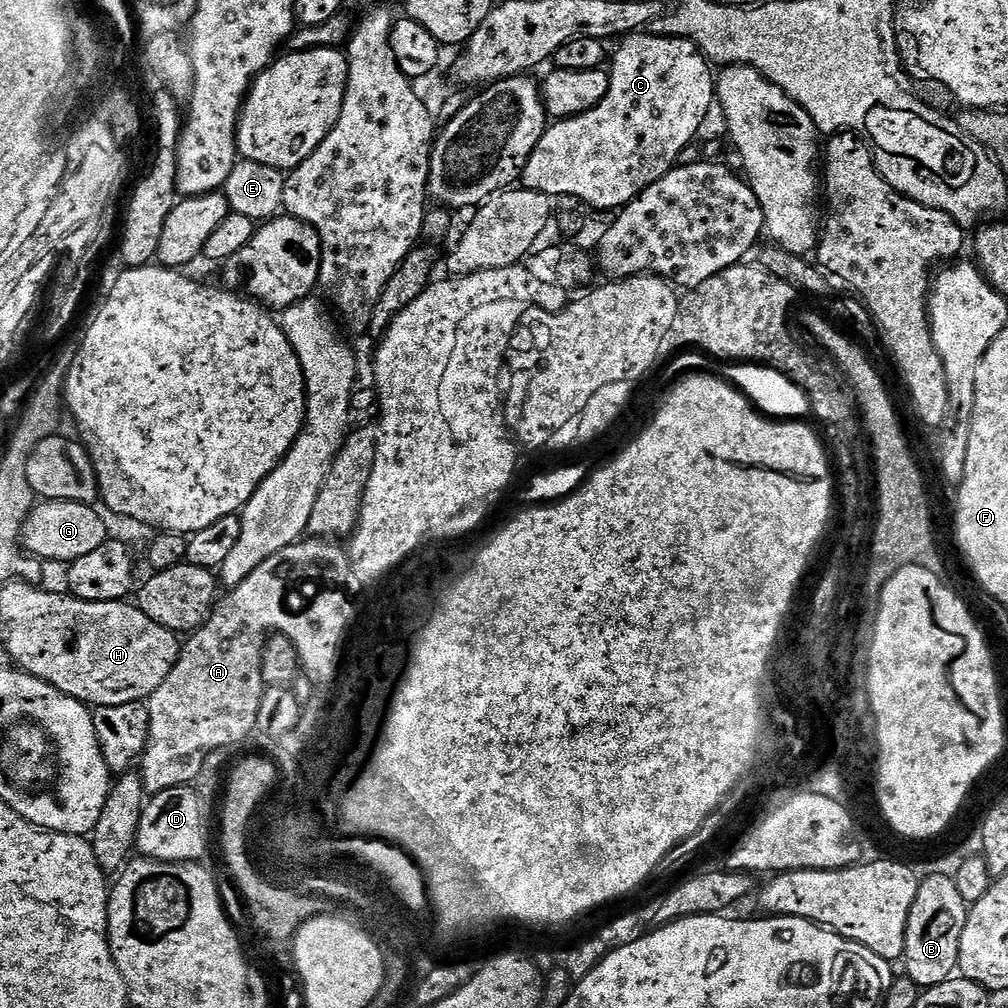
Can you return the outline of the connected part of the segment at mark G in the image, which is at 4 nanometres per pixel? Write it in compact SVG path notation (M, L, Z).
M45 500L37 503L24 517L23 551L41 562L57 560L61 566L67 566L82 558L82 554L90 554L90 550L102 546L102 542L110 536L103 518L95 510L91 504L79 504L74 501Z

